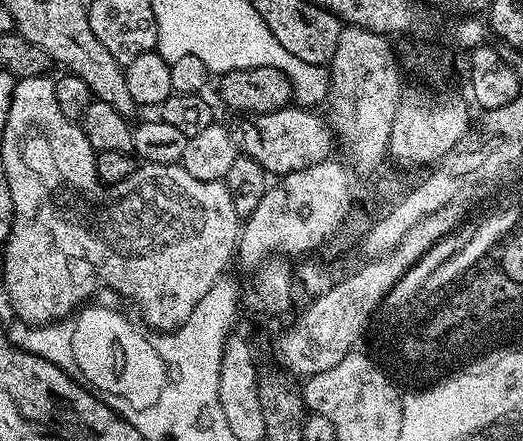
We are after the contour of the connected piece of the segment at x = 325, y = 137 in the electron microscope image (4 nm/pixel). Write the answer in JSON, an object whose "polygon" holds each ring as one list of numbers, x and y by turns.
{"polygon":[[289,106,282,110,274,110,270,114,241,119,240,129,235,129,234,132,237,149,243,155,254,158,254,162,258,162,264,167,265,172,276,178,290,174,294,170,306,170,306,166,314,166,333,155,331,144,331,140,334,140,333,133,330,131,325,117,323,115,315,116,316,114,315,111,306,108]]}

